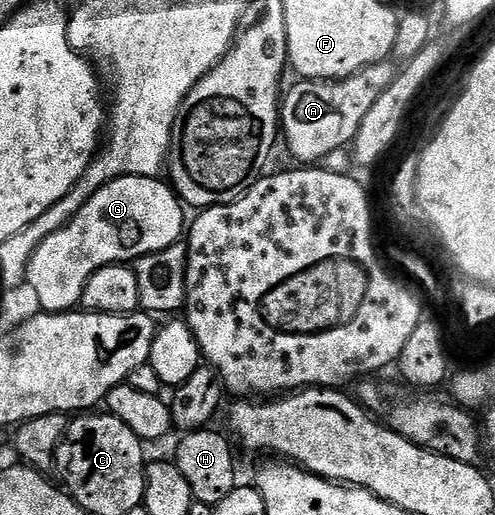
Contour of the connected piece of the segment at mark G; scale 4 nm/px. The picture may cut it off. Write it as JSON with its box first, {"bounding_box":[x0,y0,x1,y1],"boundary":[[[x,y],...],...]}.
{"bounding_box":[26,176,185,312],"boundary":[[[118,176],[116,180],[109,181],[105,186],[101,186],[101,190],[97,190],[97,194],[93,194],[93,198],[89,198],[89,202],[85,202],[85,206],[81,206],[81,210],[77,210],[77,214],[72,220],[66,224],[61,230],[57,230],[57,234],[49,234],[49,238],[45,238],[45,242],[41,242],[41,246],[37,246],[37,250],[33,254],[33,258],[29,262],[29,270],[27,271],[26,287],[35,291],[35,296],[39,299],[39,308],[44,312],[69,312],[72,311],[82,301],[83,291],[85,290],[85,282],[89,282],[89,278],[97,270],[101,270],[110,264],[127,264],[140,260],[143,256],[153,254],[157,250],[165,250],[169,246],[180,243],[181,237],[185,232],[185,220],[183,224],[184,205],[178,196],[175,195],[175,189],[170,183],[164,182],[162,179],[153,176]]]}

